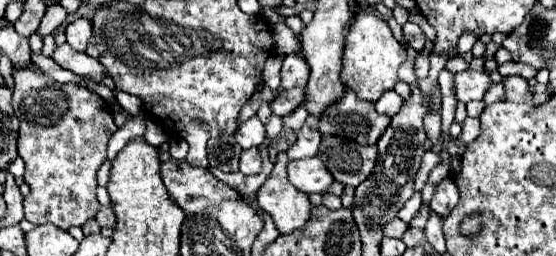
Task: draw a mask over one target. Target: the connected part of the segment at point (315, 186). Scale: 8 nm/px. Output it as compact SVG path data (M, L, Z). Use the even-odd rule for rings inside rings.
M319 157L291 161L287 171L289 171L289 181L303 193L323 195L335 181L327 171L327 167L323 165L323 161L319 161Z

